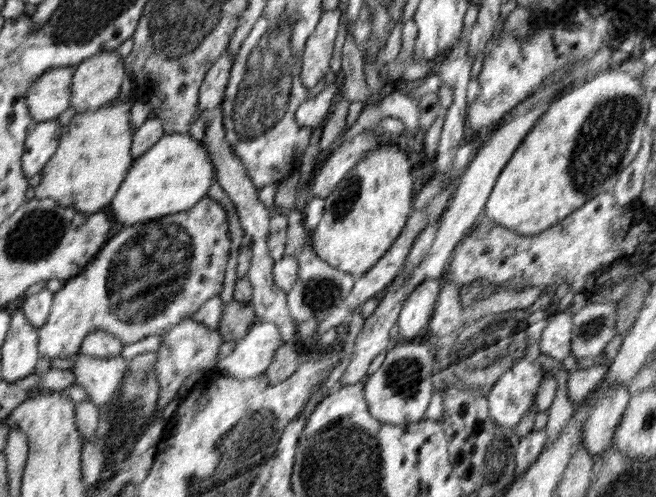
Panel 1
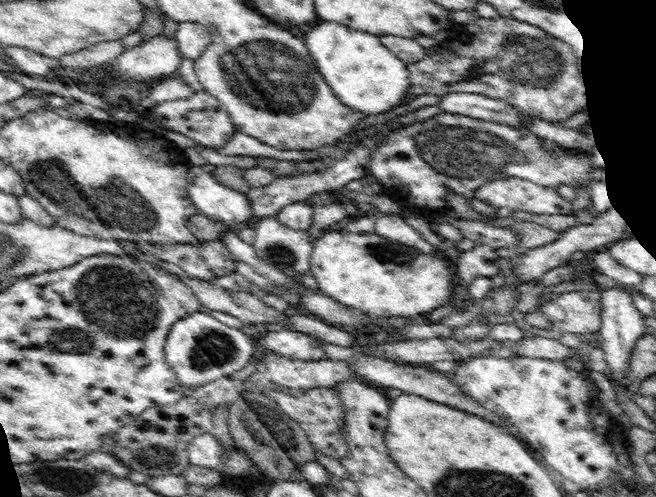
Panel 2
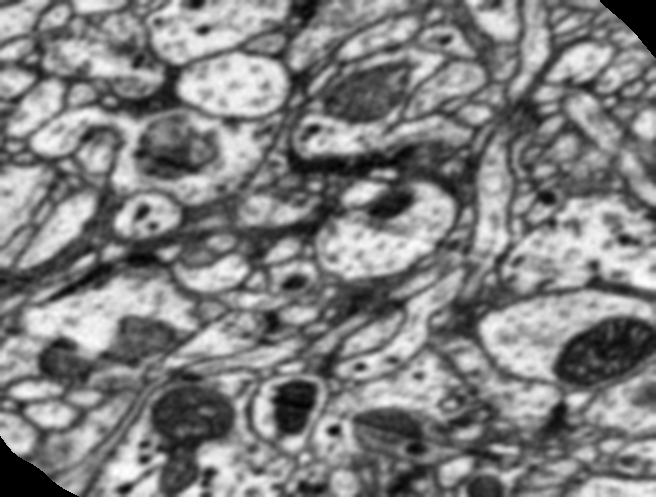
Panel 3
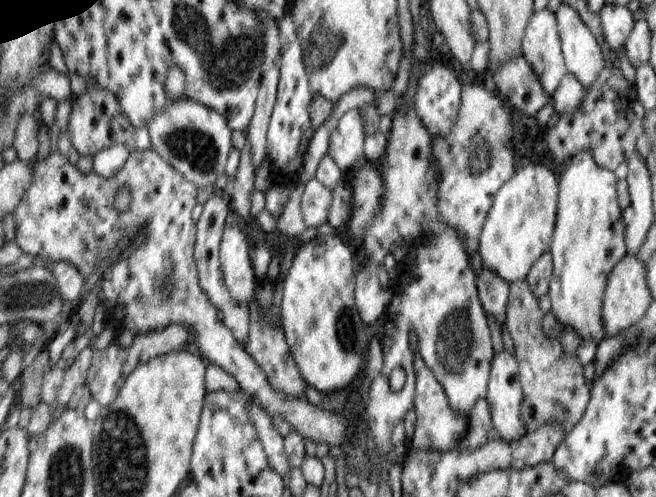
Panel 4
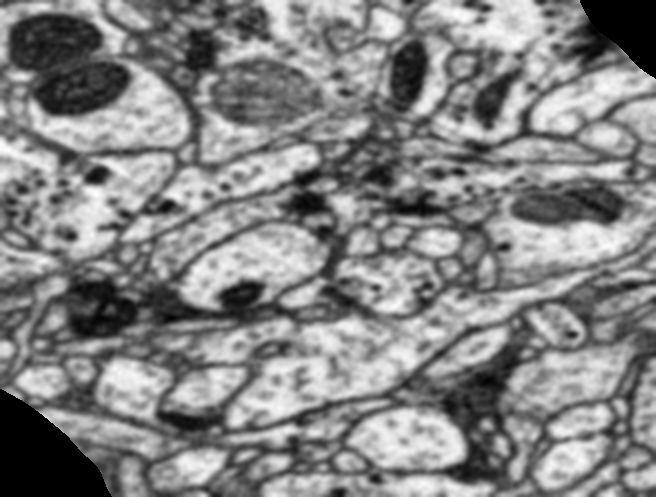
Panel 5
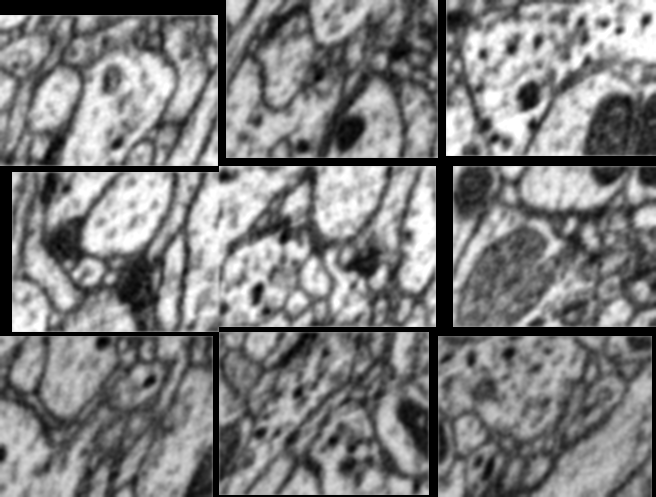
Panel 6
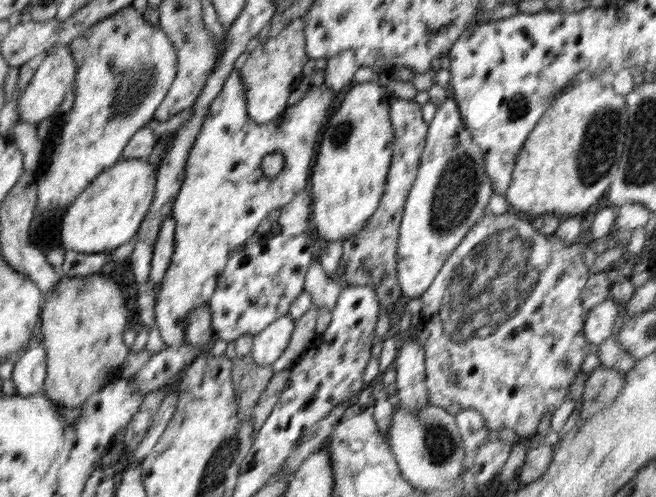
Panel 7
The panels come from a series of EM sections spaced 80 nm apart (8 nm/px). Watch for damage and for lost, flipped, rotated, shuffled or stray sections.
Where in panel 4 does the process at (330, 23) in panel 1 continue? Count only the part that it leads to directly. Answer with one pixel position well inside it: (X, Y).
(437, 428)

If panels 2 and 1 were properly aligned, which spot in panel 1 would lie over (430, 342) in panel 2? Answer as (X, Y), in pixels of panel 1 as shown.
(440, 167)

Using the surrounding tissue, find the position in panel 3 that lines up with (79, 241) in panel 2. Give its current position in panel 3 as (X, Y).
(125, 393)

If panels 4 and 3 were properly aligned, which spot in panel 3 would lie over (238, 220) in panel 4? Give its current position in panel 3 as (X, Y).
(338, 342)

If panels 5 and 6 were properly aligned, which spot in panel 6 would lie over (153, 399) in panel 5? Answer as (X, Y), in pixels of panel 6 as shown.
(316, 10)

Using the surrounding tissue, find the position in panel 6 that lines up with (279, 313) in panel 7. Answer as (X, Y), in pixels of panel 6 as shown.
(277, 308)

